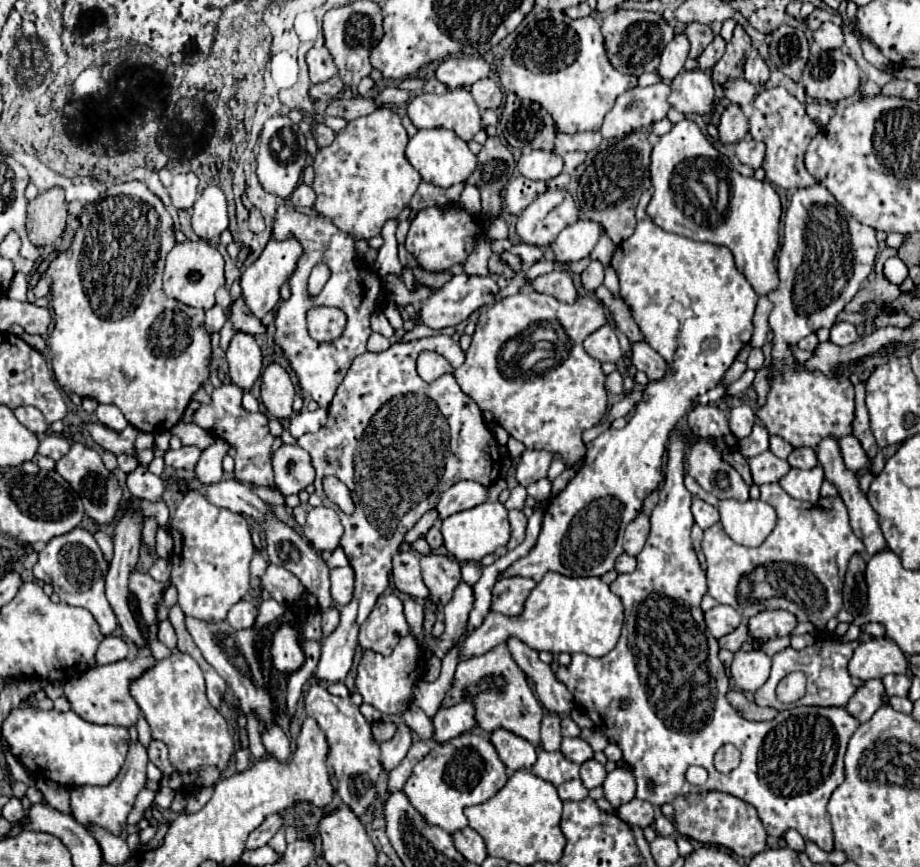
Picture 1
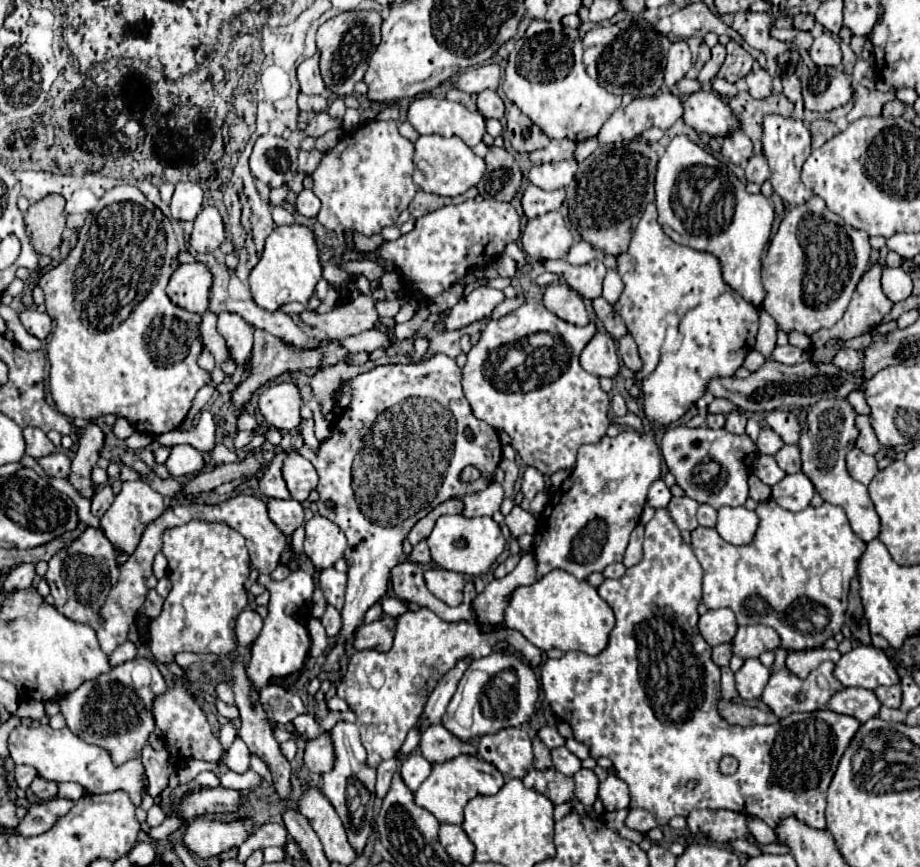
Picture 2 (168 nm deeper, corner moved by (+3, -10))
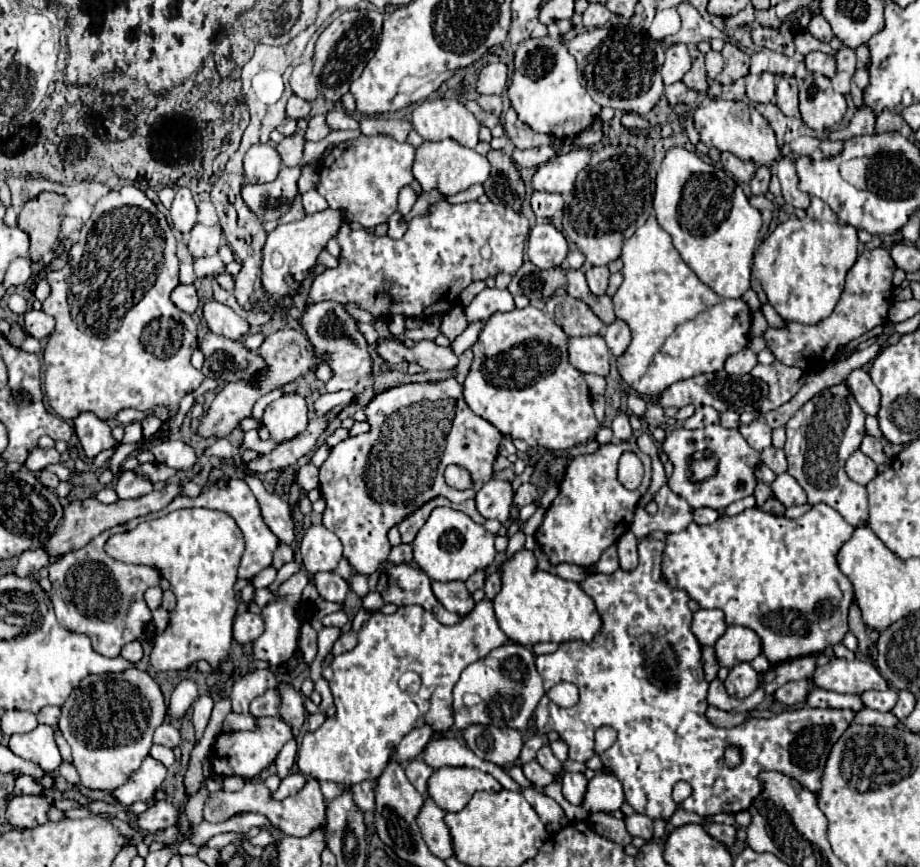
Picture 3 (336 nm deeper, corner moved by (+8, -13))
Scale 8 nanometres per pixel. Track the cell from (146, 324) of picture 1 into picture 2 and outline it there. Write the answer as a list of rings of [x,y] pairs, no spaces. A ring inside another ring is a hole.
[[[115,186],[111,188],[109,192],[105,192],[105,196],[99,200],[97,208],[89,212],[83,228],[79,230],[79,240],[77,240],[77,246],[71,250],[71,254],[67,256],[65,262],[61,262],[59,266],[47,270],[41,280],[39,280],[39,286],[43,288],[45,292],[45,306],[47,306],[47,314],[53,318],[55,322],[55,332],[49,340],[49,346],[47,346],[47,356],[49,356],[49,364],[51,364],[51,370],[49,370],[49,392],[53,396],[53,402],[57,406],[57,410],[69,418],[99,418],[101,414],[107,416],[107,414],[119,414],[121,418],[129,420],[139,432],[143,434],[149,434],[149,436],[159,436],[163,432],[171,432],[175,428],[181,426],[181,422],[185,420],[189,408],[191,408],[191,402],[197,394],[197,390],[201,386],[205,386],[207,382],[211,382],[211,374],[203,368],[197,366],[197,358],[203,350],[203,344],[201,344],[201,336],[199,336],[199,324],[201,324],[201,316],[199,314],[193,314],[185,308],[179,308],[177,304],[173,304],[169,300],[169,296],[165,294],[165,288],[167,288],[167,282],[171,278],[171,274],[179,268],[179,244],[177,244],[177,238],[175,238],[175,232],[171,228],[171,222],[169,218],[163,216],[163,212],[151,204],[143,192],[135,186]]]

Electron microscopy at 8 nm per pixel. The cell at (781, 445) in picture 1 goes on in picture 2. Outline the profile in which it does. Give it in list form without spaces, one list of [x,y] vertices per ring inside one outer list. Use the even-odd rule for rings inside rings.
[[[769,426],[761,428],[761,432],[757,436],[757,448],[759,448],[761,454],[771,454],[773,456],[781,446],[783,446],[783,440],[781,440],[779,434],[775,434]]]

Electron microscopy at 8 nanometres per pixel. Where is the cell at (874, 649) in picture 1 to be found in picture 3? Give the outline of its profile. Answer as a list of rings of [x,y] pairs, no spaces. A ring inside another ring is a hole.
[[[834,659],[814,673],[816,687],[830,689],[836,693],[858,693],[862,695],[868,689],[884,691],[888,689],[886,679],[878,673],[878,669],[870,661],[862,659]]]

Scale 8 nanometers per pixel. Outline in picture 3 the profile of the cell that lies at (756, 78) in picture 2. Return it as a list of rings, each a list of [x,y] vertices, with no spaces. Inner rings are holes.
[[[760,73],[760,75],[746,75],[746,95],[754,103],[770,103],[774,99],[774,75]]]

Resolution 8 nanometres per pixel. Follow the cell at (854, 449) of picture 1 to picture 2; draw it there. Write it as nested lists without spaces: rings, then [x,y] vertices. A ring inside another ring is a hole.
[[[853,448],[847,454],[847,470],[861,484],[869,484],[871,478],[877,474],[877,460],[873,456],[861,452],[859,448]]]

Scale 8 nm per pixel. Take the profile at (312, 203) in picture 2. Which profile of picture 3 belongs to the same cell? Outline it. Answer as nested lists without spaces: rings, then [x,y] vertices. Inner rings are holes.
[[[312,189],[312,191],[308,191],[308,193],[304,193],[304,195],[302,195],[302,205],[304,205],[304,211],[306,211],[306,213],[324,211],[324,209],[328,207],[326,199],[324,199],[324,197],[320,197],[316,189]]]

